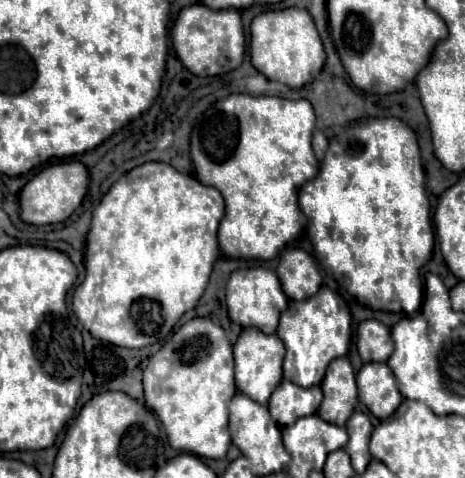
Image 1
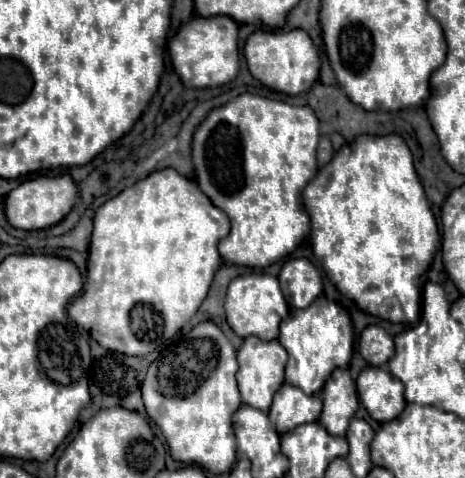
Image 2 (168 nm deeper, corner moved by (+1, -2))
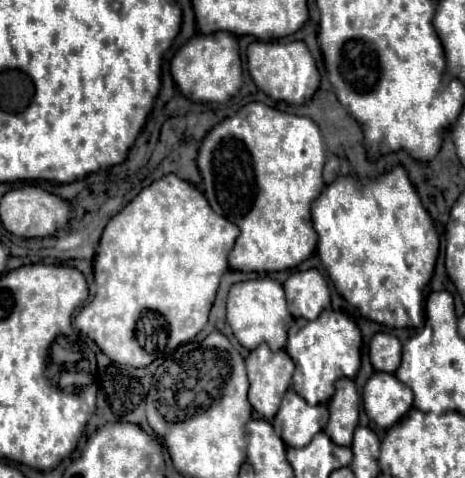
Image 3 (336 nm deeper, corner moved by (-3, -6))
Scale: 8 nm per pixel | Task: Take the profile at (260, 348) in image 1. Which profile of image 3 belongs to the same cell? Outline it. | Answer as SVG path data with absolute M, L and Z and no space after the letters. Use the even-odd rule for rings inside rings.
M267 344L257 346L245 360L249 374L249 402L265 420L273 420L279 402L291 384L295 364L285 350L273 352Z

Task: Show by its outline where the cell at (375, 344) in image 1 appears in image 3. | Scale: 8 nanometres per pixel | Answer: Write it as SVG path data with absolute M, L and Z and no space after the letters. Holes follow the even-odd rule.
M379 332L371 338L369 358L377 372L393 374L401 362L401 342L393 334Z

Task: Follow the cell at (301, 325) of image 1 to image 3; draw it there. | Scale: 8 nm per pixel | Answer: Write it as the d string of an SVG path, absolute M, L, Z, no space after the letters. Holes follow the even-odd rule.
M323 310L323 314L313 322L309 322L309 320L295 320L293 322L293 326L289 328L289 340L287 340L285 350L297 366L297 374L293 374L293 386L295 386L297 394L303 396L307 400L307 404L311 404L311 406L327 404L331 400L331 394L335 394L335 382L343 376L355 378L355 374L361 366L361 354L359 354L361 332L359 332L357 324L351 318L347 318L345 314L335 312L335 310Z

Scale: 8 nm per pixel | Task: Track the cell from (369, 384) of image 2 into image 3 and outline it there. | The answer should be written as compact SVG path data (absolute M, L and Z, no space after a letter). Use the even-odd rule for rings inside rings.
M375 372L363 388L363 406L379 428L391 428L413 406L413 394L393 374Z

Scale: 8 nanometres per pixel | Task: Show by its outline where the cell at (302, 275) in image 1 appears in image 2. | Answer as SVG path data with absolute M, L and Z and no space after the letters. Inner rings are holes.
M307 258L287 260L279 272L279 284L293 308L307 308L323 290L321 274Z

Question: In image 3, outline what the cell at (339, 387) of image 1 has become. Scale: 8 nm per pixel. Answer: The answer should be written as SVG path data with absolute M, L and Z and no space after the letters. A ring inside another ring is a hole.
M341 378L335 396L329 402L329 422L325 434L339 446L351 446L353 430L359 422L359 394L351 378Z

